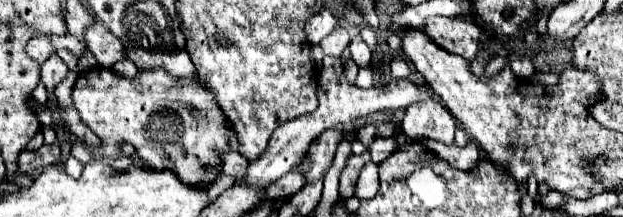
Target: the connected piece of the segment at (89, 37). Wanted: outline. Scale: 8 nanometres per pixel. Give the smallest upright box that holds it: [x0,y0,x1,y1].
[84,22,126,68]

